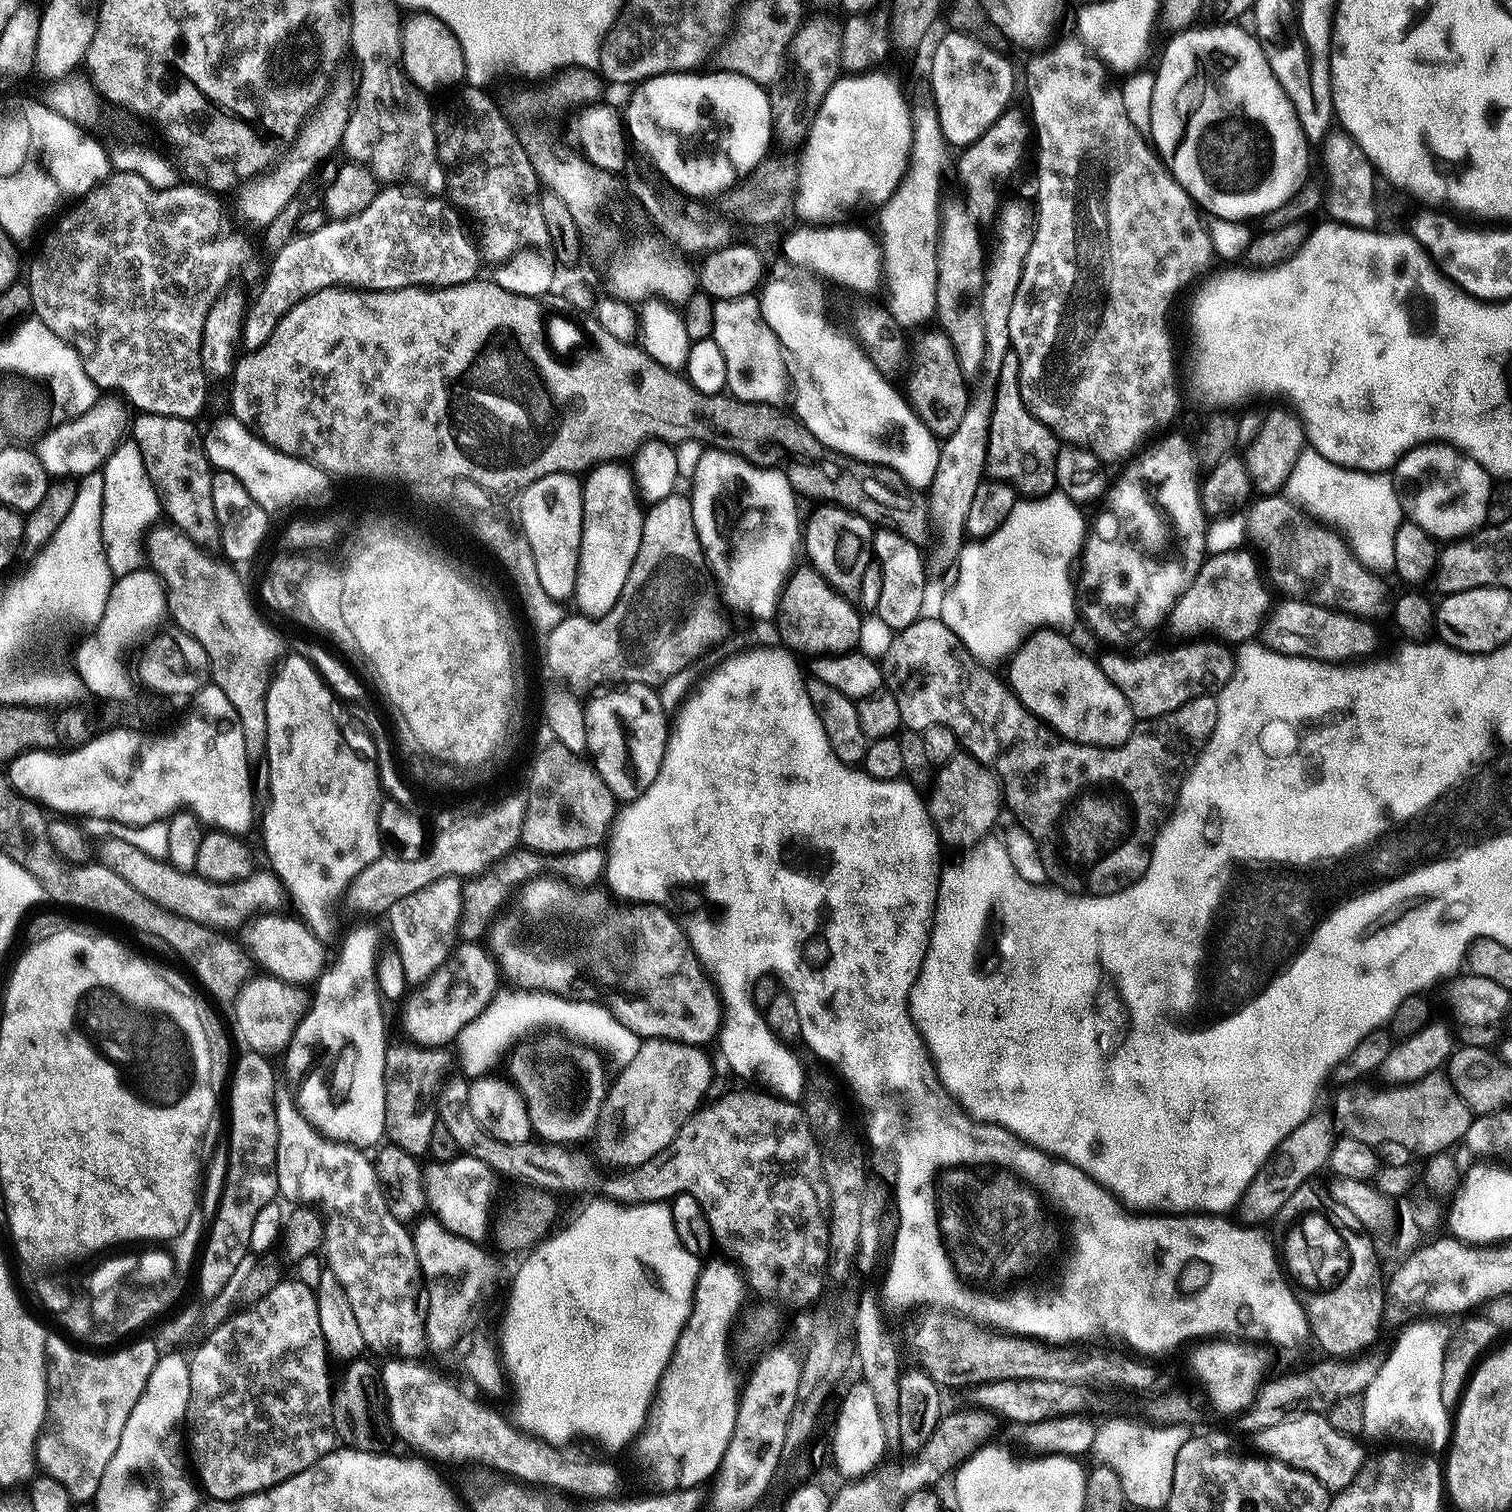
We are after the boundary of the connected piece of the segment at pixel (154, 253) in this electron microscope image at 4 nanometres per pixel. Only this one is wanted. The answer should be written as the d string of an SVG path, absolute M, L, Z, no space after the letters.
M113 171L107 179L79 197L69 207L73 208L64 217L61 215L55 221L57 224L45 234L26 277L32 312L76 349L84 363L84 373L93 385L104 382L104 376L100 376L104 360L90 360L98 352L94 350L94 302L98 308L96 324L98 312L106 316L106 302L118 308L138 304L134 300L138 300L140 294L140 274L148 274L148 270L162 260L164 248L160 236L168 236L168 228L221 224L226 212L220 200L217 193L191 182L180 182L175 188L155 189L138 174Z

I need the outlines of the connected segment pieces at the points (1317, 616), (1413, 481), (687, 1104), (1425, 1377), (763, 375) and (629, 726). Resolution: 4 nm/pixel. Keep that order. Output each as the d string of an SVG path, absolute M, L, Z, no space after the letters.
M1284 598L1281 604L1267 613L1262 624L1263 647L1273 648L1287 656L1305 656L1311 660L1346 662L1351 658L1365 657L1376 644L1376 632L1369 621L1359 616L1337 612L1310 604L1303 598Z
M1439 442L1417 444L1396 464L1394 483L1403 515L1437 542L1462 540L1485 527L1494 480L1465 452Z
M645 1039L640 1043L638 1054L634 1054L633 1060L615 1073L616 1081L613 1084L611 1081L604 1105L600 1108L600 1116L596 1119L596 1156L602 1163L609 1164L612 1170L636 1168L642 1162L654 1158L654 1154L666 1150L670 1142L674 1142L678 1130L709 1095L707 1092L712 1084L712 1064L704 1052L707 1051L703 1047L683 1044L677 1040Z
M1417 1318L1405 1323L1397 1331L1401 1332L1397 1334L1392 1349L1386 1352L1378 1374L1374 1374L1374 1382L1370 1382L1368 1389L1362 1393L1365 1437L1369 1436L1372 1440L1393 1440L1391 1443L1396 1446L1419 1446L1436 1454L1443 1453L1449 1447L1450 1412L1438 1403L1440 1367L1450 1335L1450 1328L1444 1324L1447 1323L1437 1322L1432 1318Z
M751 295L733 300L717 300L715 306L712 336L714 343L720 347L721 359L726 362L727 391L738 400L779 405L780 399L790 392L788 368L784 365L785 353L780 339L760 312L759 299Z
M623 683L597 691L584 708L587 751L617 801L636 800L658 778L670 735L670 716L664 713L656 692L650 684Z

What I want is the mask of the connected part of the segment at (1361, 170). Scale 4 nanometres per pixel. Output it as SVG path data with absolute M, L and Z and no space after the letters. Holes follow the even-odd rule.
M1332 130L1322 141L1324 147L1324 176L1328 179L1328 193L1324 196L1324 204L1333 221L1337 224L1348 224L1351 228L1377 227L1378 213L1376 211L1376 195L1374 182L1377 173L1366 158L1362 146L1354 142L1349 132ZM1336 131L1336 132L1335 132ZM1352 208L1361 208L1361 212L1352 212Z

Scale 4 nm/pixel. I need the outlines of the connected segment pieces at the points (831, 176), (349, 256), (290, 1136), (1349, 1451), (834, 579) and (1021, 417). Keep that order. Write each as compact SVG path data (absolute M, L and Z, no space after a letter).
M873 70L871 72L861 72L859 74L844 74L840 79L833 82L826 98L822 98L820 109L816 112L816 117L810 121L808 126L808 139L802 145L804 153L800 156L798 171L796 173L796 194L794 197L794 212L801 216L801 221L812 226L832 226L837 222L844 222L851 214L852 208L859 204L876 204L883 206L894 194L896 187L902 182L903 176L907 172L908 159L911 158L912 144L912 109L906 99L906 92L896 85L896 80L892 76L887 76L884 70Z
M384 186L377 192L374 202L366 206L357 216L347 216L344 220L329 219L328 224L308 232L305 236L293 235L276 252L272 265L268 268L268 277L264 280L264 289L256 296L256 301L246 308L246 340L249 349L262 346L274 326L302 298L314 294L323 288L351 286L357 290L381 292L399 288L449 288L455 284L464 284L477 279L476 260L478 249L474 240L464 233L460 225L461 213L447 199L427 194L417 194L400 186Z
M277 1091L276 1113L276 1173L280 1187L279 1195L285 1201L293 1200L293 1205L311 1206L324 1217L322 1256L326 1261L327 1271L332 1272L334 1278L338 1278L338 1282L342 1282L342 1290L346 1290L346 1298L350 1298L350 1307L353 1308L354 1318L362 1330L365 1349L369 1353L377 1352L380 1358L420 1360L424 1348L429 1347L428 1331L424 1326L426 1312L422 1307L420 1262L416 1257L411 1231L406 1227L405 1221L394 1218L394 1214L390 1214L386 1206L384 1191L380 1189L376 1177L375 1163L367 1151L355 1148L353 1144L331 1140L328 1136L323 1136L313 1124L306 1122L291 1091Z
M1302 1412L1288 1420L1266 1426L1254 1433L1255 1451L1269 1460L1280 1460L1292 1468L1309 1472L1329 1490L1345 1488L1354 1480L1364 1464L1366 1452L1357 1437L1347 1436L1330 1426L1327 1415Z
M820 506L812 517L807 517L802 528L802 548L808 551L807 563L826 578L836 592L849 598L861 595L863 576L874 562L872 538L874 526L858 513L835 506Z
M1011 350L1002 358L1002 370L996 402L992 405L992 429L988 435L987 475L993 480L1004 480L1024 498L1046 496L1056 488L1056 436L1022 402L1020 363L1018 354Z

